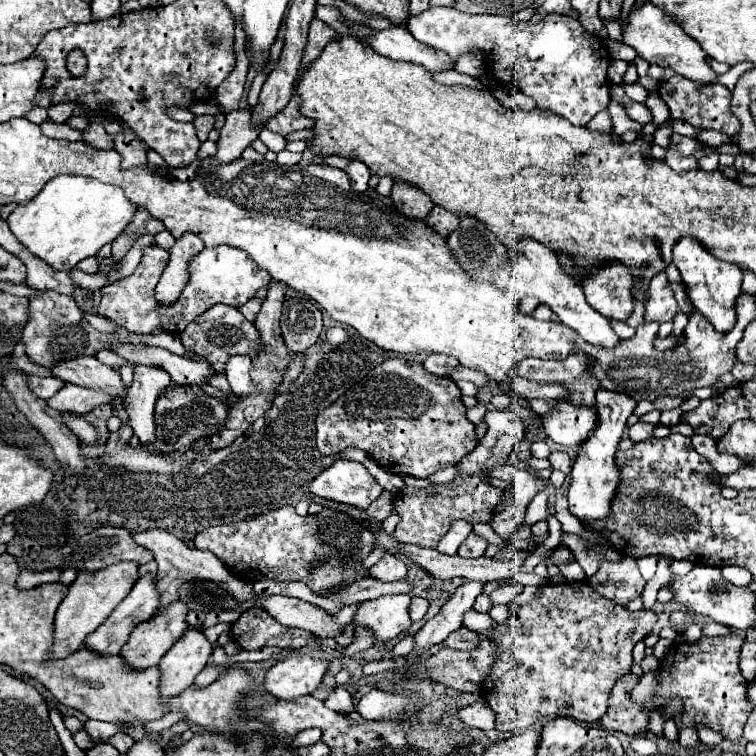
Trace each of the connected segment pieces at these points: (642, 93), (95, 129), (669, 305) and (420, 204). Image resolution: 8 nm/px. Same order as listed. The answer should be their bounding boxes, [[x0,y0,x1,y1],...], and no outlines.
[[624,83,648,103],[82,123,114,149],[644,271,678,323],[390,181,434,219]]

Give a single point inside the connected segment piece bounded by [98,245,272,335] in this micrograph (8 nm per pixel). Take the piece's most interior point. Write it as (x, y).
(225, 274)

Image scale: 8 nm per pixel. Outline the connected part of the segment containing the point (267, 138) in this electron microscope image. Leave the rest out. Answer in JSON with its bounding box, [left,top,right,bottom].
[258,131,288,153]

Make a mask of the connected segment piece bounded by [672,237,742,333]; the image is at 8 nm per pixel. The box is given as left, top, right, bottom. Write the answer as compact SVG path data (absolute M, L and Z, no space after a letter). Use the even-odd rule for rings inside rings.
M684 237L676 241L674 253L674 265L678 267L684 285L688 287L688 297L694 303L694 307L716 327L716 331L728 331L736 323L736 311L734 303L740 293L742 285L742 271L740 267L732 267L732 263L724 263L722 259L716 259L708 247L700 247L692 237Z

